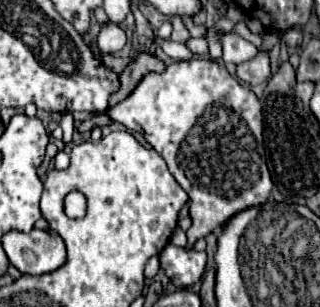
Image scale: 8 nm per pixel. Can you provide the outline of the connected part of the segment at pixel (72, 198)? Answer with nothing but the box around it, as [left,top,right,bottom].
[64,191,87,218]

